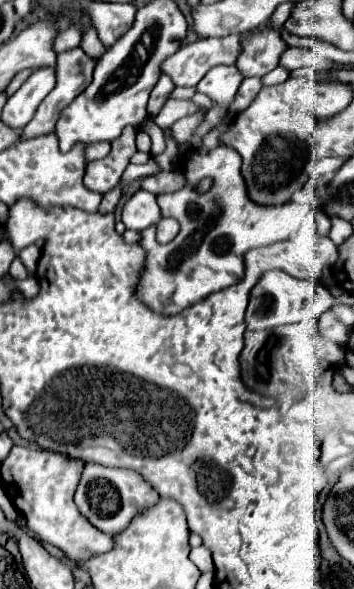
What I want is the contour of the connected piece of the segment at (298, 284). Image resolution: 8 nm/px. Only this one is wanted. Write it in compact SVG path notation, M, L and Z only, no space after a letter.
M270 270L258 280L258 284L250 292L250 304L246 308L246 328L248 330L266 330L266 328L282 326L282 324L310 320L316 316L320 320L320 316L334 302L336 302L334 296L320 282L298 280L298 278L288 276L282 270Z

